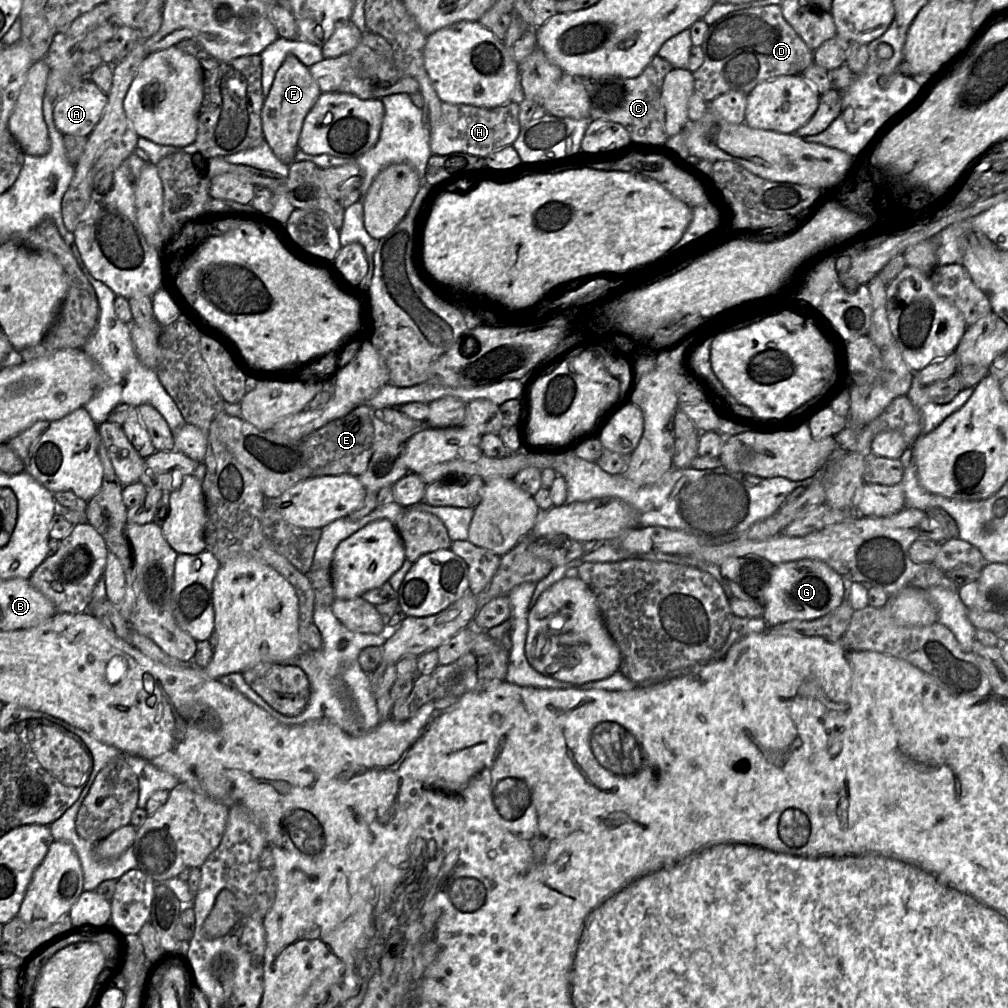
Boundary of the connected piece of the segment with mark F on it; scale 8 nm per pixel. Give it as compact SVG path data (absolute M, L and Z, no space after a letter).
M288 55L276 73L261 114L265 141L282 163L291 165L294 162L303 121L321 93L308 67L296 56Z

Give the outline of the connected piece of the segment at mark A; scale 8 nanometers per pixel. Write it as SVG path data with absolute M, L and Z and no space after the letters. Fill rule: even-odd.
M89 78L54 104L54 123L63 135L86 136L99 122L106 104L107 93Z

